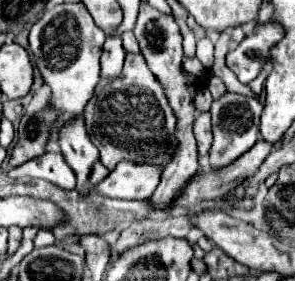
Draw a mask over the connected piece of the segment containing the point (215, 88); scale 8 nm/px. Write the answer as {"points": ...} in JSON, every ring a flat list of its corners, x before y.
{"points":[[214,76,213,78,211,78,209,80,208,85,209,86,207,86,207,88,209,89,211,95,213,97,213,100,218,100,226,92,226,87,225,87,224,83,222,82,221,79,219,79,216,76]]}

